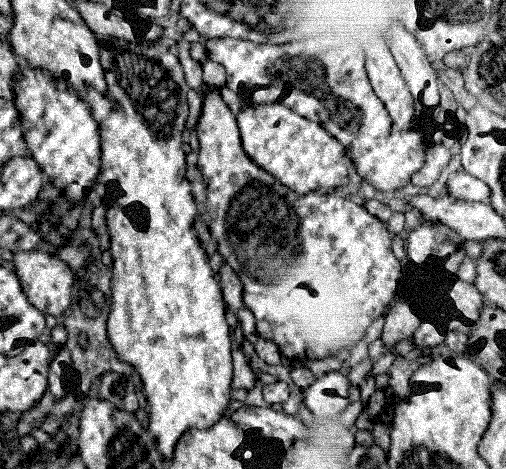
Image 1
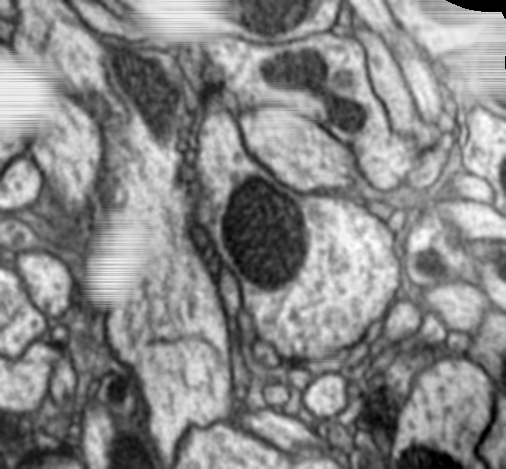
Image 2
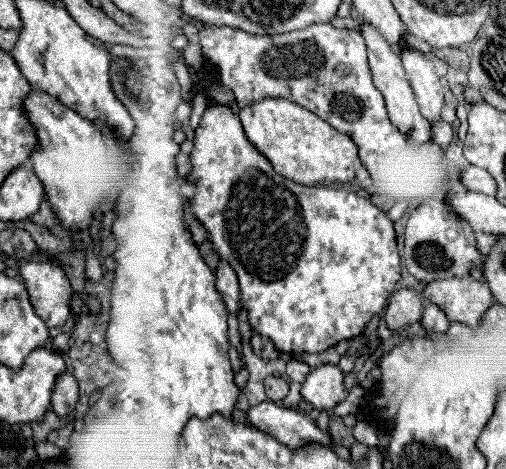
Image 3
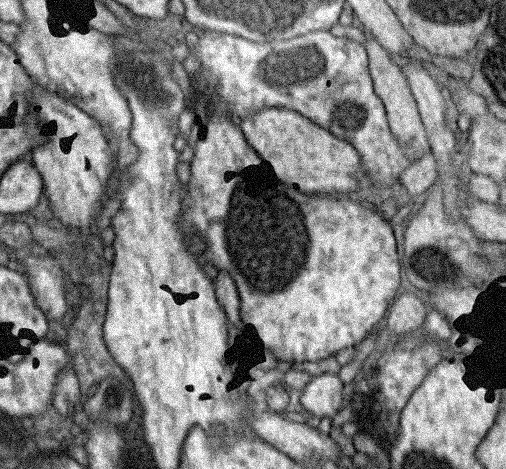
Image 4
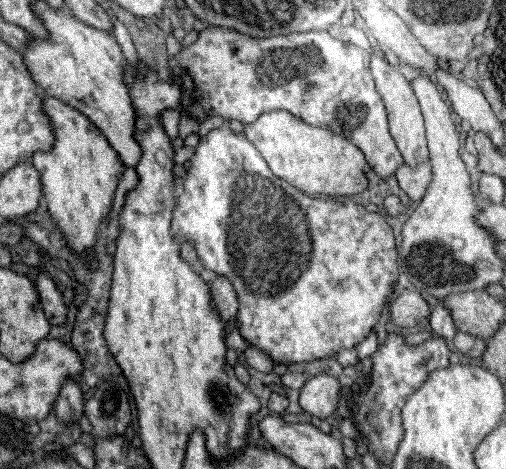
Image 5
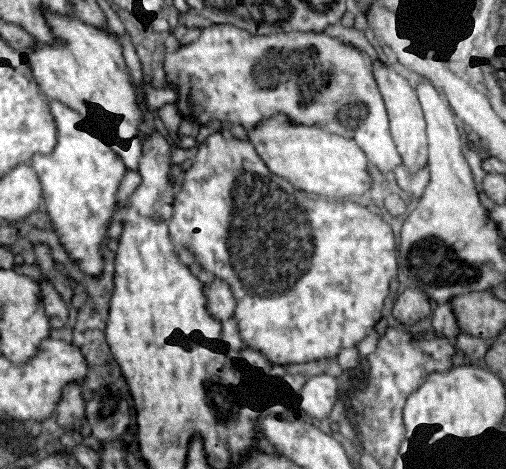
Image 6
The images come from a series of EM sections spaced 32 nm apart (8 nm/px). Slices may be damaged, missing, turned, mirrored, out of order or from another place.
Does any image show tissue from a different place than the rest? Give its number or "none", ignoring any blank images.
none

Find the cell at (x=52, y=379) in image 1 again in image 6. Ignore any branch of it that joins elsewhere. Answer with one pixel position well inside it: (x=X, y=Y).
(x=70, y=413)

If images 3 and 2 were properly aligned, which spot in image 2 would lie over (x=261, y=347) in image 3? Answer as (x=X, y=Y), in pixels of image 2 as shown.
(x=262, y=355)

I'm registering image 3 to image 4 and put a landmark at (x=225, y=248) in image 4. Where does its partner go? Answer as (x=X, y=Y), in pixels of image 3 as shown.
(x=224, y=240)

